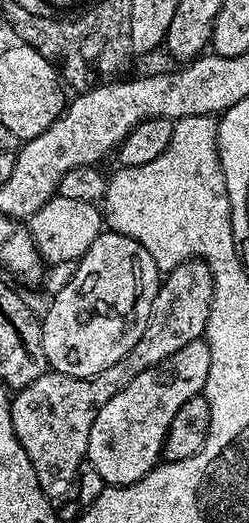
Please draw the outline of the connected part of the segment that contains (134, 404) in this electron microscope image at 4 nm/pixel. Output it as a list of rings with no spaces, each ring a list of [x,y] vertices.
[[[206,338],[191,340],[161,363],[141,371],[101,407],[90,427],[86,460],[100,472],[106,486],[140,481],[158,465],[173,417],[183,403],[202,392],[208,381],[209,366]]]

